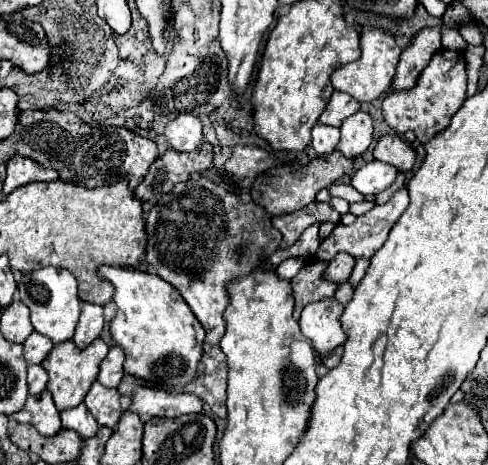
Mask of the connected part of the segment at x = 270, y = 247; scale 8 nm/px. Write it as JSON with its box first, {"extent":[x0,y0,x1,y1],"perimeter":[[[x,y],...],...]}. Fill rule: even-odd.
{"extent":[146,174,282,418],"perimeter":[[[200,174],[176,184],[174,192],[160,198],[146,218],[146,230],[146,262],[156,266],[160,278],[170,282],[182,294],[190,310],[206,328],[204,356],[200,362],[202,372],[186,386],[186,392],[196,394],[216,416],[226,418],[228,364],[220,350],[220,338],[224,336],[222,312],[228,304],[226,284],[256,268],[262,256],[270,256],[280,246],[282,234],[272,226],[270,214],[262,206],[256,206],[248,192],[226,192]]]}

